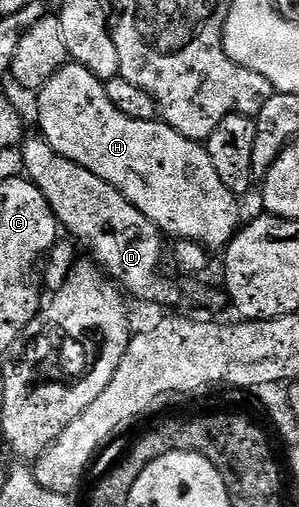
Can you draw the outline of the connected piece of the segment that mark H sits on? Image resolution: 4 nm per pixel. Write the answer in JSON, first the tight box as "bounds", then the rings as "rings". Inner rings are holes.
{"bounds":[35,61,242,249],"rings":[[[72,61],[58,69],[55,77],[36,92],[35,99],[37,123],[45,142],[51,144],[58,155],[75,161],[83,169],[95,173],[95,177],[107,181],[107,185],[119,189],[121,196],[135,205],[143,217],[150,219],[162,236],[169,238],[170,235],[173,241],[191,239],[206,249],[228,247],[242,222],[237,212],[238,200],[225,188],[223,181],[219,181],[211,157],[198,140],[183,137],[163,121],[135,121],[119,113],[119,109],[111,105],[111,97],[107,97],[104,82],[96,79],[86,67]]]}

